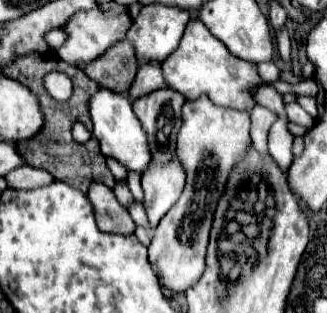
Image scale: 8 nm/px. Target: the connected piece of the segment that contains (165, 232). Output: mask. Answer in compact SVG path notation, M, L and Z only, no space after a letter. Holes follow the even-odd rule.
M205 95L183 105L183 127L179 131L177 157L185 167L187 185L179 201L159 221L149 245L149 261L157 267L159 283L175 295L193 285L205 269L205 251L215 211L213 207L217 207L229 171L243 159L249 145L251 137L247 111L213 105ZM187 225L191 225L191 229L187 229Z

